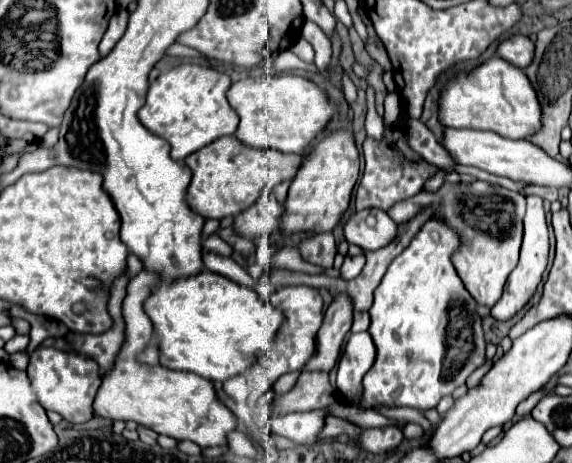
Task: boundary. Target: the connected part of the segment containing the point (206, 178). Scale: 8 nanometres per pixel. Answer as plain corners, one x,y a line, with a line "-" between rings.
233,135
221,137
219,141
207,145
207,149
199,149
199,153
187,157
185,163
193,171
193,179
187,189
187,203
195,213
205,219
223,219
239,215
261,197
261,191
273,189
283,181
291,181
303,159
303,155
295,153
249,147

